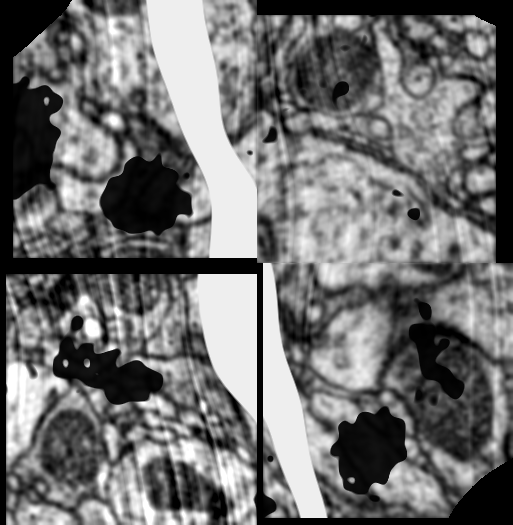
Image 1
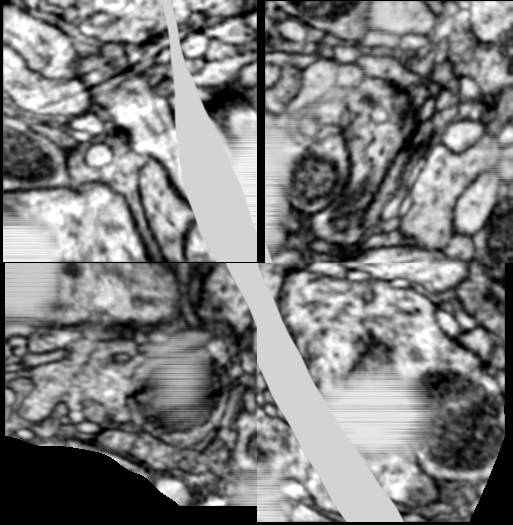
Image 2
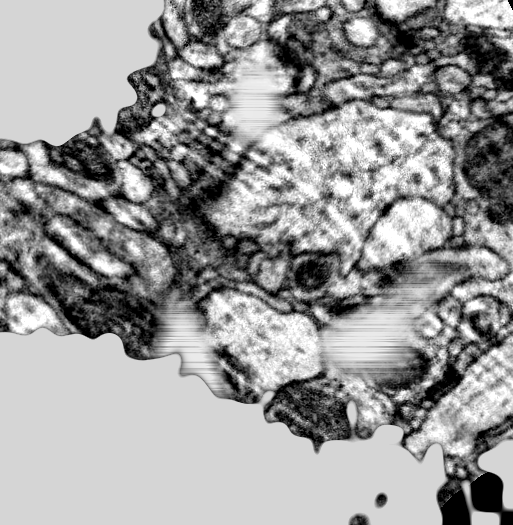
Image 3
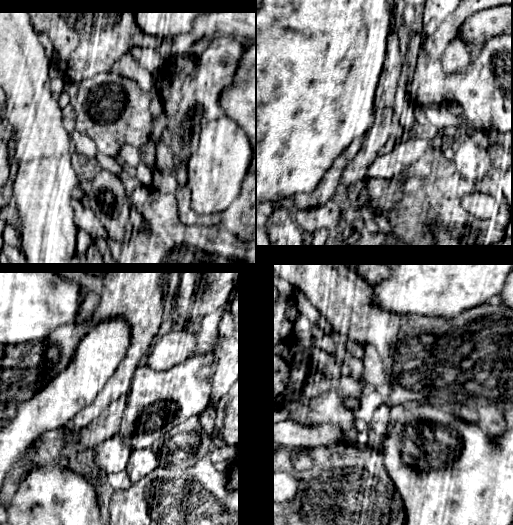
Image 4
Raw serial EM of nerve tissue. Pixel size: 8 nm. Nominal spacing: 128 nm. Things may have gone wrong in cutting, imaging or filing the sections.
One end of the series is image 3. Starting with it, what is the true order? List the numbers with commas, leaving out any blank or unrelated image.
3, 4, 1, 2

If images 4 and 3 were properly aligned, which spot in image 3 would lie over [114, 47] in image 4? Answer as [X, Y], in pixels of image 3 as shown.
[344, 380]

